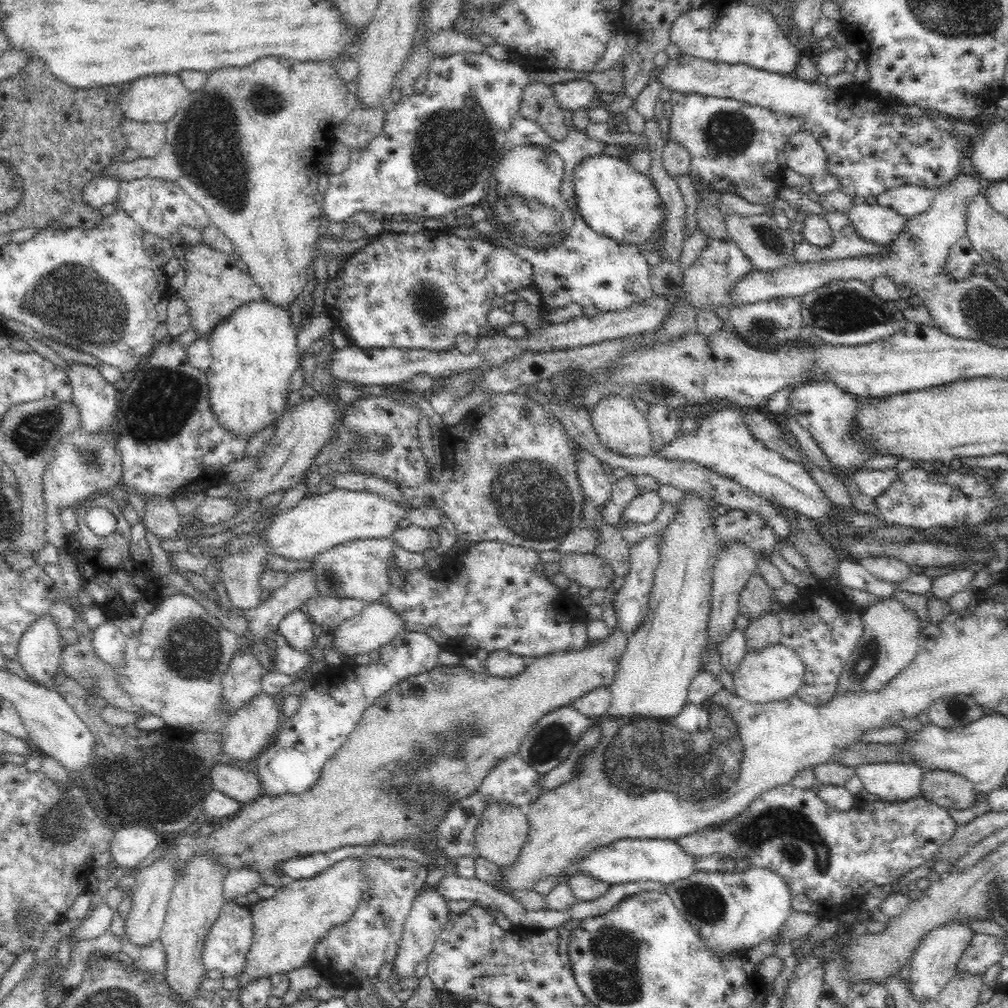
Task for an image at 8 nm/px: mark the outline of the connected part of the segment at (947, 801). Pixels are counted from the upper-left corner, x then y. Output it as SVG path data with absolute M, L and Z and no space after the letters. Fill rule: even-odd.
M944 769L924 771L921 796L945 809L964 810L978 801L974 784L964 776Z

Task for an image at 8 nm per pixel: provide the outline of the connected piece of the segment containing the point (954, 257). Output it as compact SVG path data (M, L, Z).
M962 238L958 245L949 251L943 270L947 276L952 276L955 282L964 282L968 278L972 266L982 262L981 255L972 249L968 238Z

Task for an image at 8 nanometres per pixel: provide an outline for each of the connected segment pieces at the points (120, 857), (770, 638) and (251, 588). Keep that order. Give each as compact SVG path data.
M146 826L120 828L118 832L114 832L114 838L110 842L110 866L116 870L121 868L137 871L160 841Z
M773 612L752 619L745 628L747 650L758 650L770 644L778 643L781 637L781 622L778 615Z
M258 538L249 551L242 551L222 559L225 590L231 605L237 609L256 608L260 603L258 576L264 571L268 559L268 547Z

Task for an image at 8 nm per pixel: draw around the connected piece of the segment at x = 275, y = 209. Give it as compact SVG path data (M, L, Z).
M266 56L266 58L259 58L256 62L242 68L220 67L208 73L206 84L202 88L189 93L182 100L177 113L165 124L165 145L156 156L152 158L140 157L131 162L116 159L115 163L105 166L105 172L121 178L122 181L150 177L170 180L178 184L192 200L195 200L206 211L211 224L217 226L232 241L236 252L241 256L241 260L250 269L249 276L252 276L252 279L263 290L265 300L274 303L274 305L280 305L280 307L288 307L288 304L292 304L296 300L302 292L302 288L308 283L310 267L317 258L318 242L327 222L323 215L322 203L317 195L318 178L323 171L323 152L332 148L332 145L337 141L336 130L348 118L348 115L358 107L356 95L346 89L346 83L347 81L338 76L333 63L328 61L292 62L284 60L284 58L268 58Z

